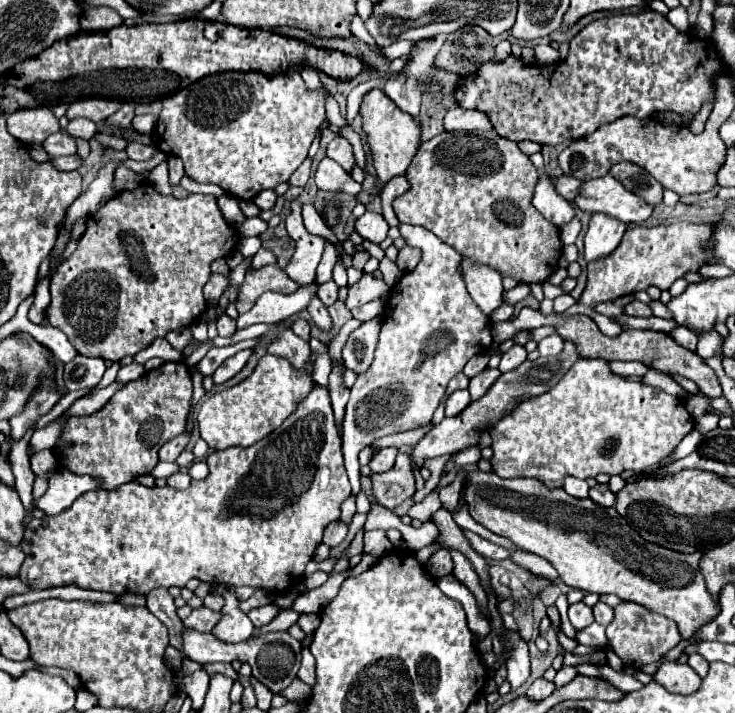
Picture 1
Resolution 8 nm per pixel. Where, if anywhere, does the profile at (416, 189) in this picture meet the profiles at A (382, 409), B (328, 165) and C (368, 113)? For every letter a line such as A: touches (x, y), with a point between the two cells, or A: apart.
A: touches (435, 236)
B: apart
C: touches (412, 158)

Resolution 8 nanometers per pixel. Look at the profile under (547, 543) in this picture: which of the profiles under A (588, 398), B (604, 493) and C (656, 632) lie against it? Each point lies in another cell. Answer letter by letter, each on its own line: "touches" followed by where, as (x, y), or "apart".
A: touches (528, 477)
B: touches (599, 504)
C: touches (656, 612)

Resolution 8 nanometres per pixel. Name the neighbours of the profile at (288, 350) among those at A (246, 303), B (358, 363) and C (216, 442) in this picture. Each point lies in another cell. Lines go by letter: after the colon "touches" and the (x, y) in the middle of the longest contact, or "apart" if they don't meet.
A: apart
B: apart
C: touches (290, 364)

